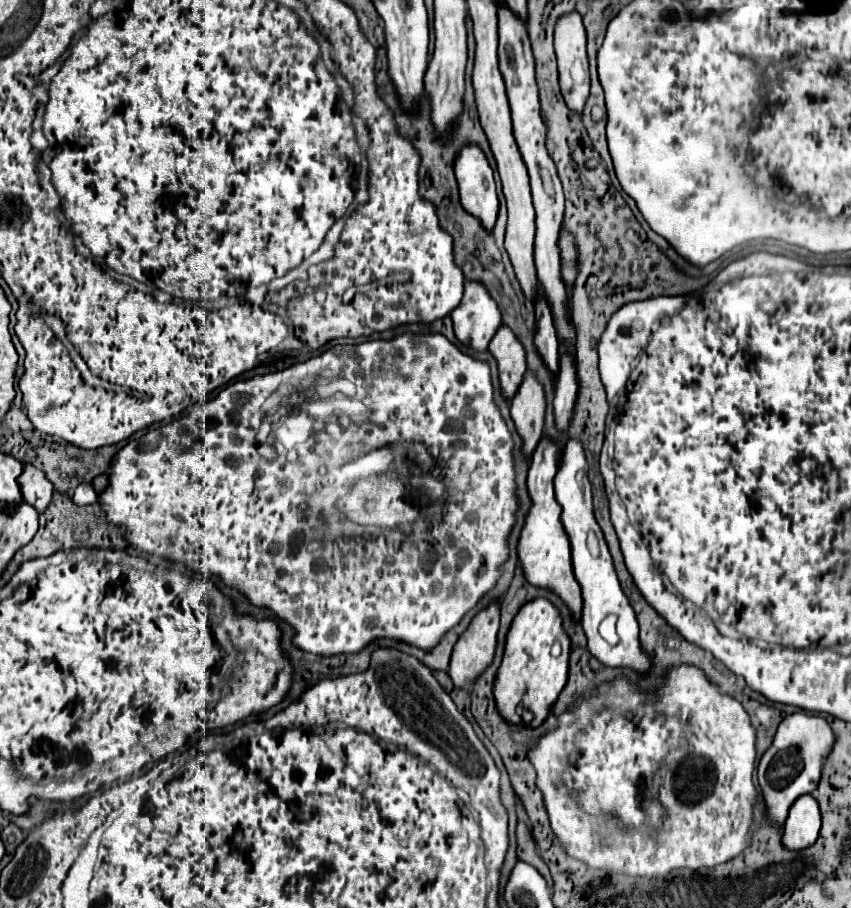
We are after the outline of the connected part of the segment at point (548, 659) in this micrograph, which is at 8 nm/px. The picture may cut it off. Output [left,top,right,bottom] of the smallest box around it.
[494,598,572,726]

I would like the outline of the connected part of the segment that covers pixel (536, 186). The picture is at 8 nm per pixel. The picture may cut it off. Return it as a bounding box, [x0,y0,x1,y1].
[498,4,574,346]

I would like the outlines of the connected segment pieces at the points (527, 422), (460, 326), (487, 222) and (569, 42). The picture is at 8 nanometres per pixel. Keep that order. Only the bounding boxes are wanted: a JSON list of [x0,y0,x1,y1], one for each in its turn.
[[510,372,546,456],[450,280,502,352],[454,144,498,230],[554,12,590,114]]

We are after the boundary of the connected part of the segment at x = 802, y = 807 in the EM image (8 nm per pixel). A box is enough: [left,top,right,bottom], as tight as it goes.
[782,794,822,850]

